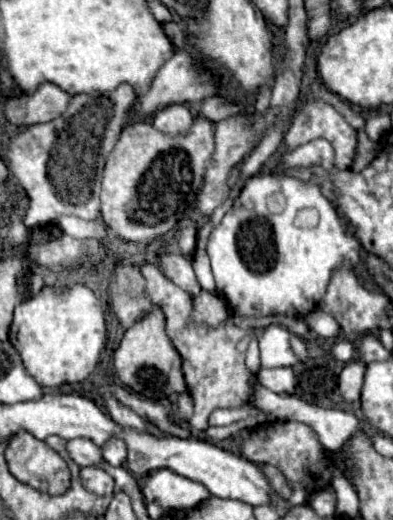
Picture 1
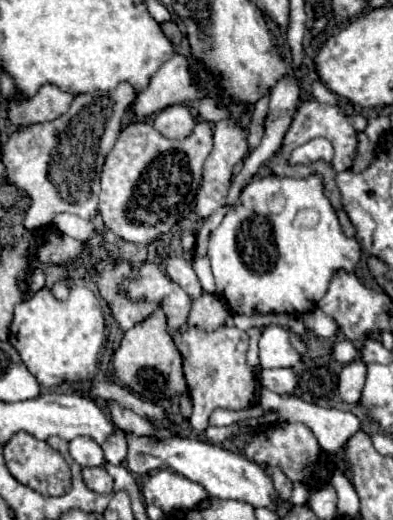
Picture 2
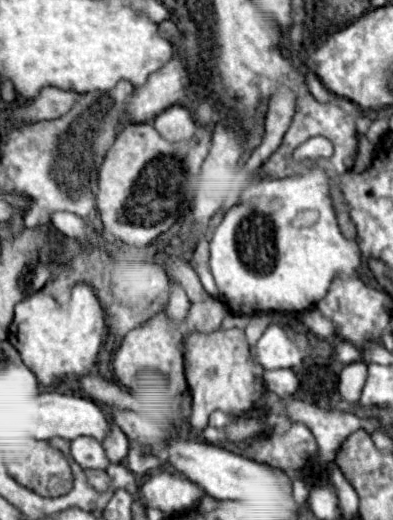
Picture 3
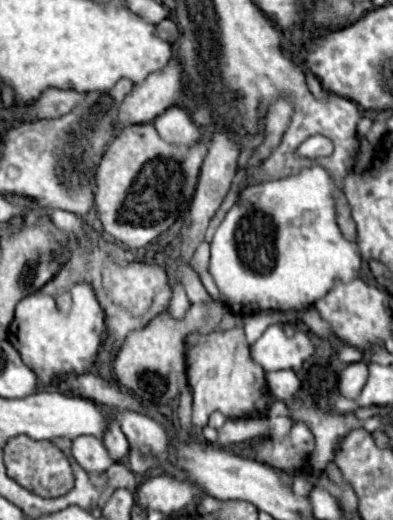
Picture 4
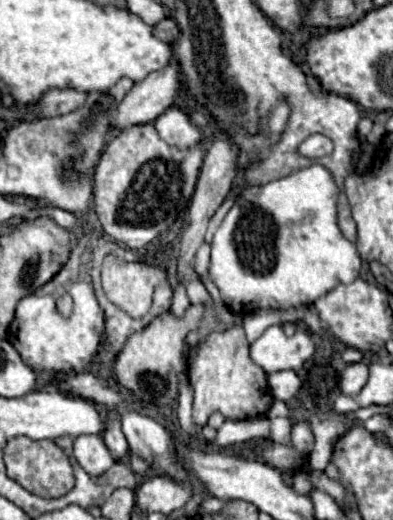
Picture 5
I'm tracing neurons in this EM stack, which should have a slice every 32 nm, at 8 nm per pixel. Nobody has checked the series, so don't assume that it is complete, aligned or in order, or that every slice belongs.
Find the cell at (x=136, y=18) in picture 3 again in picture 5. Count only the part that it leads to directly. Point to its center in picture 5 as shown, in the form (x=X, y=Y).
(x=27, y=40)

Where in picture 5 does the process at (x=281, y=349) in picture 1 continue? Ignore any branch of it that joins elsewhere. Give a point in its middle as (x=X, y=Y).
(x=274, y=352)

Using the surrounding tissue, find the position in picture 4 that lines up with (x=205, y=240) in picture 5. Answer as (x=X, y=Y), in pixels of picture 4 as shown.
(x=205, y=240)

